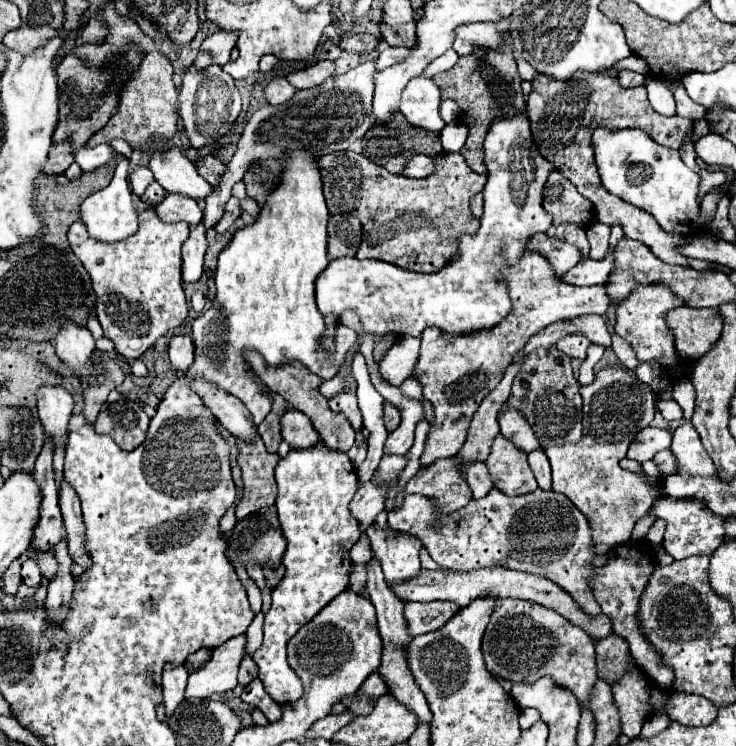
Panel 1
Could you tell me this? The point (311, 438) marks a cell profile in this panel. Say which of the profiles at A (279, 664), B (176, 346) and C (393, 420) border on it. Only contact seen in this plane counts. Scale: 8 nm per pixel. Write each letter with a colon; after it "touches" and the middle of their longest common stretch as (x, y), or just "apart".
A: touches (306, 448)
B: apart
C: apart

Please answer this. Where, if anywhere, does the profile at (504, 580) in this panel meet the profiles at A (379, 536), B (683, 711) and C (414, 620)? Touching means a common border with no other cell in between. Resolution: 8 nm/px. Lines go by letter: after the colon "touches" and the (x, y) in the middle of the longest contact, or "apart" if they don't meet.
A: touches (407, 580)
B: apart
C: touches (435, 599)

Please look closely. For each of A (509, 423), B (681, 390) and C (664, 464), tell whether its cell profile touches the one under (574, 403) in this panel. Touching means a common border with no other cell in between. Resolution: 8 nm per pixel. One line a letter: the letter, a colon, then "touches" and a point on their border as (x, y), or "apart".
A: touches (527, 423)
B: apart
C: apart

